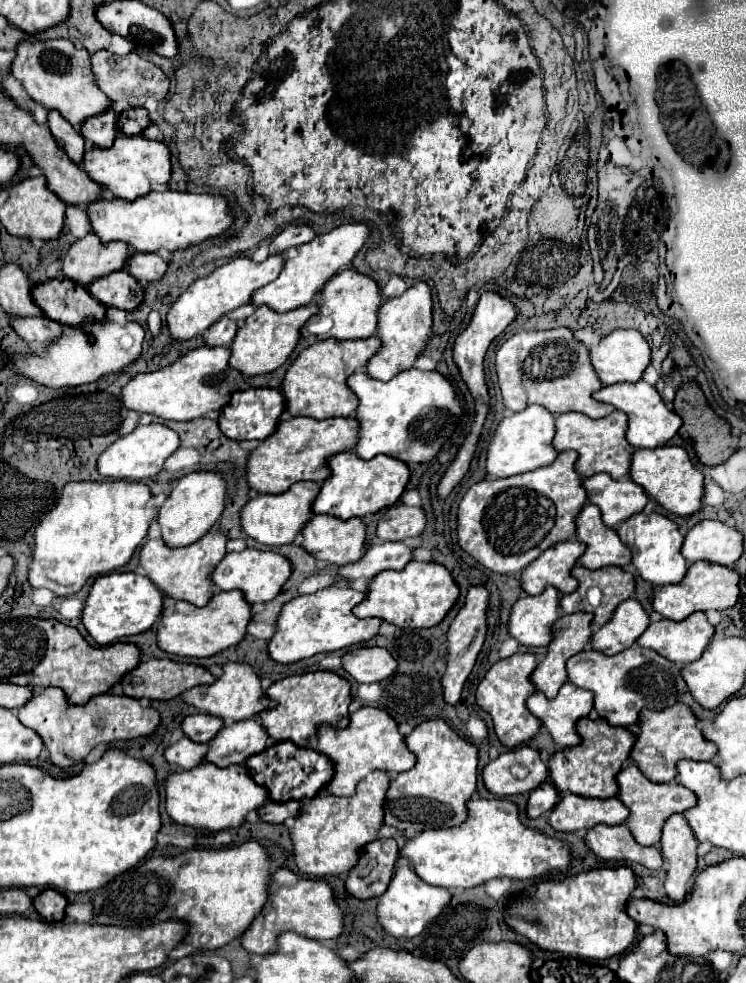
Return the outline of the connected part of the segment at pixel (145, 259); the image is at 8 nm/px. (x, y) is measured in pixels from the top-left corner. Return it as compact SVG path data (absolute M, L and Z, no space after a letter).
M134 252L128 260L126 260L126 270L142 284L160 280L166 272L168 264L158 256L158 254L144 254L144 252Z

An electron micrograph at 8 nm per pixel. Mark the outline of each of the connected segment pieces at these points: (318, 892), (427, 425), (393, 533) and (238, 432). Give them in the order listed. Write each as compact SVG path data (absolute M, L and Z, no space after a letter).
M278 868L268 882L268 900L262 912L242 934L242 948L252 954L264 954L276 948L276 936L280 932L296 932L306 938L334 940L342 932L342 910L334 902L332 888L320 880L300 878L288 868Z
M416 368L396 374L388 382L368 378L364 372L350 374L348 388L358 396L356 420L360 422L356 456L370 460L378 454L398 458L402 462L430 462L442 444L454 434L462 416L462 404L452 384L438 372L422 372Z
M400 502L386 508L376 526L376 536L382 540L404 540L420 536L426 526L426 514L422 508L410 508Z
M248 388L248 390L238 390L232 394L230 402L222 408L218 416L218 426L224 432L224 436L238 440L264 440L276 430L278 418L284 412L284 396L280 390L274 388Z

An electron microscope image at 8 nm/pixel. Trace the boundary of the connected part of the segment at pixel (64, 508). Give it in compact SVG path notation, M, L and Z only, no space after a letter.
M110 480L110 482L68 482L58 502L44 514L34 530L32 562L28 566L28 582L32 588L48 588L56 596L78 592L90 578L108 574L130 562L134 550L148 534L150 522L156 518L156 508L150 508L150 488L142 482Z

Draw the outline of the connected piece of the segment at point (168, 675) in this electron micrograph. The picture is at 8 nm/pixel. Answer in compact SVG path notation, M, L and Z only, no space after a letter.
M150 658L146 662L140 662L132 672L128 672L120 680L120 686L122 686L122 692L126 696L132 696L136 700L140 700L140 698L146 698L146 700L170 700L170 698L180 696L188 688L200 686L200 684L212 684L212 680L216 680L216 678L206 668L202 668L202 666L174 662L174 660Z

